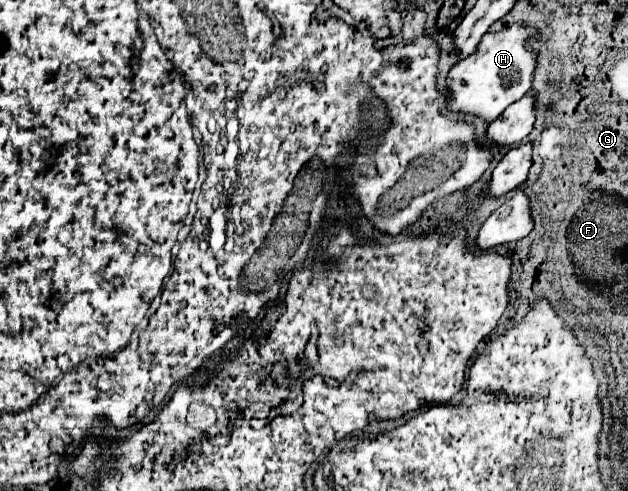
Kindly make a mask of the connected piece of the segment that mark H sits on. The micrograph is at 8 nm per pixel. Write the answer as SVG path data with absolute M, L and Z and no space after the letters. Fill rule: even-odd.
M512 23L496 33L486 33L478 43L474 55L460 59L448 73L448 107L456 113L470 113L484 121L494 121L500 113L524 97L532 89L532 77L536 71L538 49L530 41L540 39L540 29L524 23Z

